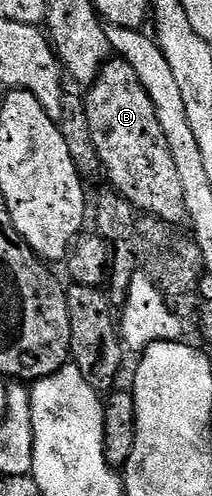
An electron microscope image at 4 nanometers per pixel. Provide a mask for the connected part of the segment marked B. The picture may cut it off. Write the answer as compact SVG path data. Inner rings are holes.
M118 58L108 60L99 71L99 77L86 89L85 95L89 134L93 134L93 146L99 155L102 171L107 171L107 176L111 179L108 180L110 187L120 192L140 213L156 216L176 226L182 225L187 207L185 194L181 190L181 177L177 175L173 154L169 154L165 130L161 130L161 122L157 122L157 110L153 110L153 102L149 94L145 94L145 86L141 86L141 78L137 78L133 66Z

